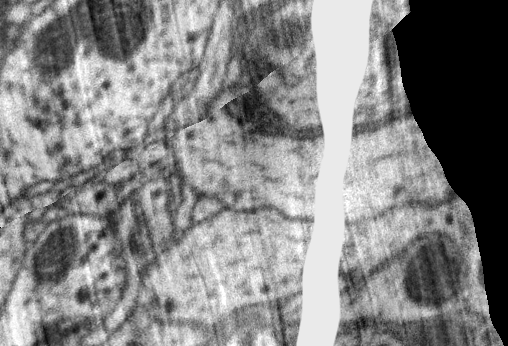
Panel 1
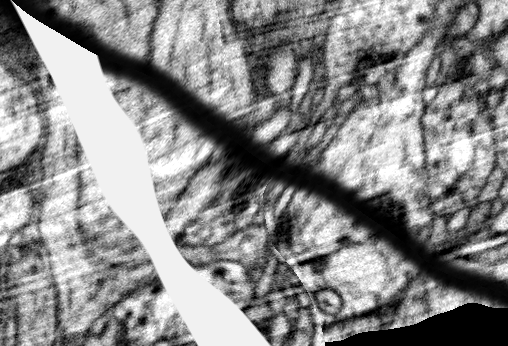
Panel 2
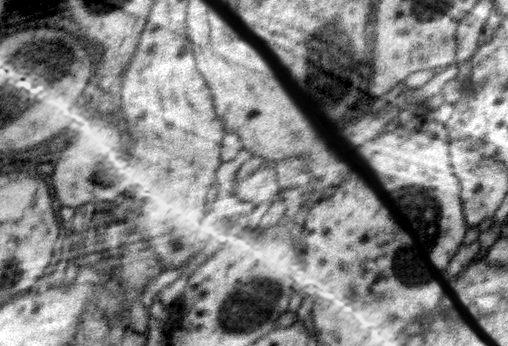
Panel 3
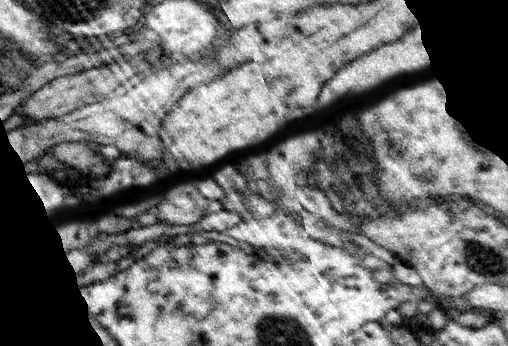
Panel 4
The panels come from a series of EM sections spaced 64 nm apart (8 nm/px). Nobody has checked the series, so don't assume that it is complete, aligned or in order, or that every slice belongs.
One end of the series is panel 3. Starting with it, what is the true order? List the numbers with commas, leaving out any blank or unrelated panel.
3, 1, 4, 2

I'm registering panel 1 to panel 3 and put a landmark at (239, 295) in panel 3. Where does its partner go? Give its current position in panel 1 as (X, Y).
(68, 263)

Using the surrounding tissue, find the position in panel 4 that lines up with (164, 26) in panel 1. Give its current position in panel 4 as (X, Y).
(311, 310)

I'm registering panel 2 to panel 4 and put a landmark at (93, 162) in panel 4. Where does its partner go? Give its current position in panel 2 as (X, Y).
(107, 338)

